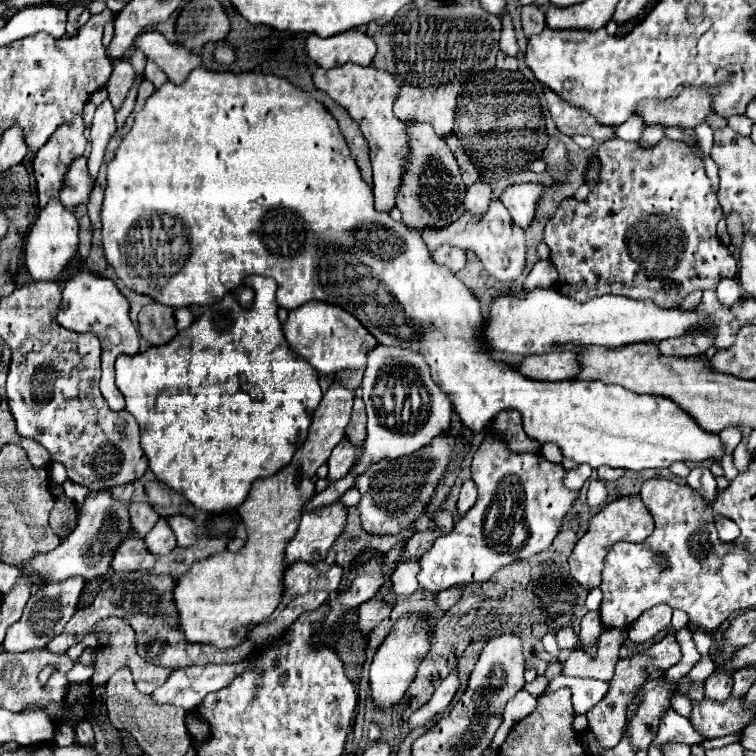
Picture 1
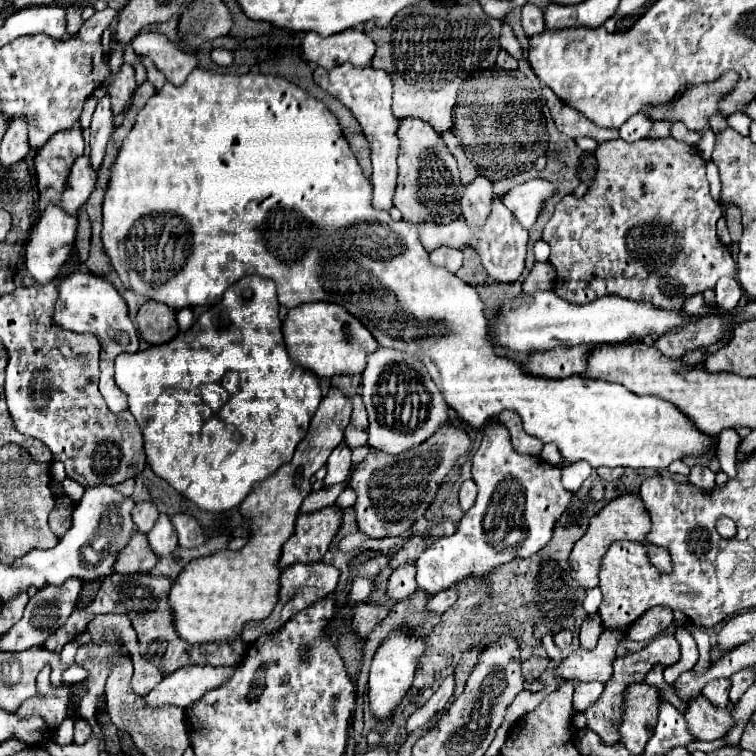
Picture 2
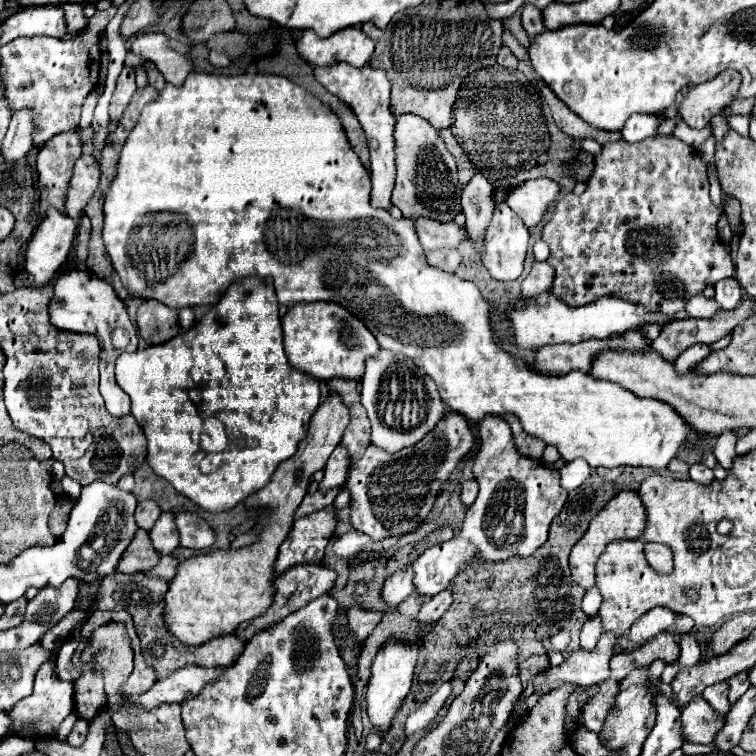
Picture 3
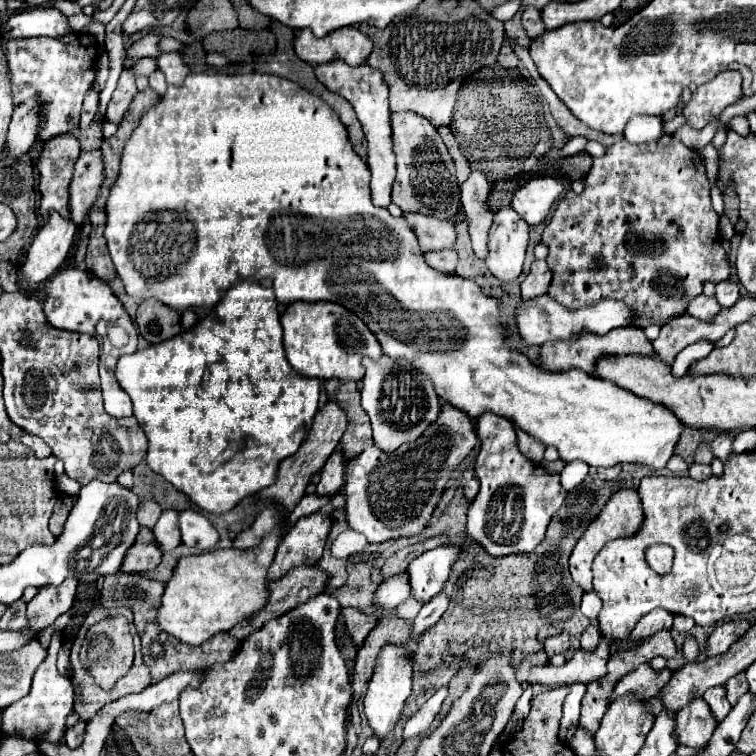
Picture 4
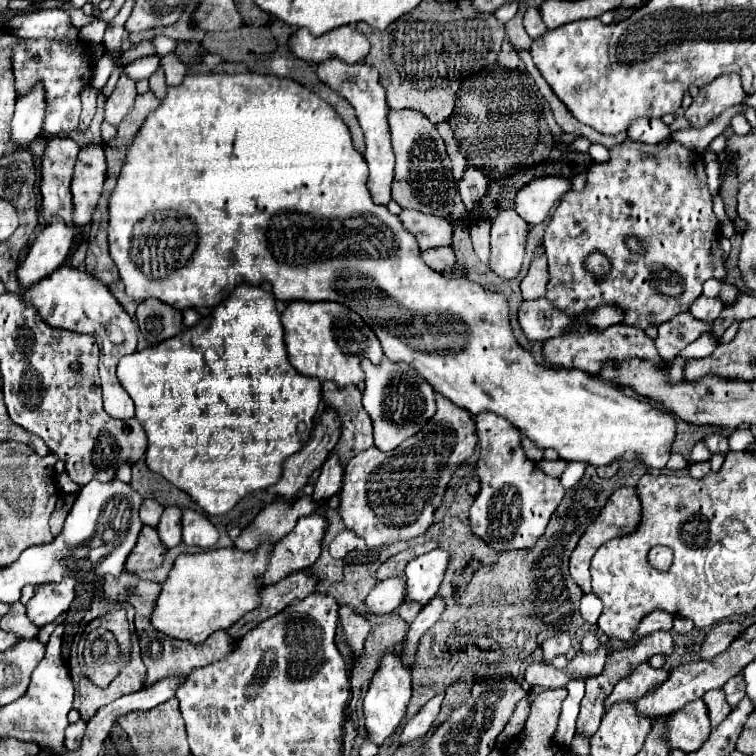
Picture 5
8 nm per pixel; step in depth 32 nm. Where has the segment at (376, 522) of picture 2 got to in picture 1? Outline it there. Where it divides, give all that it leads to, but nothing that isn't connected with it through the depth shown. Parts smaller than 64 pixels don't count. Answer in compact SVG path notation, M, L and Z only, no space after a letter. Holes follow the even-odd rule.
M454 434L438 436L438 440L434 440L434 444L422 452L402 460L382 460L382 464L374 464L374 468L368 468L362 476L358 476L356 488L362 494L358 506L364 528L370 534L398 534L404 526L416 520L416 514L420 514L430 502L438 480L444 476L448 460L458 444L460 440Z

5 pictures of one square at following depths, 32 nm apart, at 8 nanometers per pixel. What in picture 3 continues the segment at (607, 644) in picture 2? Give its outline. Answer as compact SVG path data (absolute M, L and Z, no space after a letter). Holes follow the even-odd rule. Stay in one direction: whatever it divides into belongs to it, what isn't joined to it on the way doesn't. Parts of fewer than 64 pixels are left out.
M604 632L594 650L572 652L562 666L548 668L540 674L546 682L572 682L572 684L598 684L610 676L610 660L618 638L612 632Z

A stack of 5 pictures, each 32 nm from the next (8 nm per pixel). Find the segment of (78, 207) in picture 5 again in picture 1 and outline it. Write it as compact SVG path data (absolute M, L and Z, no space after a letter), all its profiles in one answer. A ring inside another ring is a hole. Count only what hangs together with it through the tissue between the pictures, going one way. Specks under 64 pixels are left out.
M80 156L66 170L66 176L64 176L62 188L60 188L60 202L66 208L74 210L78 204L88 200L90 192L92 192L92 182L90 182L90 176L88 176L86 158Z

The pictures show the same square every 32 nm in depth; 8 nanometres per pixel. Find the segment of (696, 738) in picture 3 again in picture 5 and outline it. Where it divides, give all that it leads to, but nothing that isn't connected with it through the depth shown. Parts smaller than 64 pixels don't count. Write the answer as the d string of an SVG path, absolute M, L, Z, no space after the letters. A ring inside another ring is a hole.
M700 698L692 700L668 718L668 738L672 748L694 752L702 748L710 732L712 724L708 718L708 708Z

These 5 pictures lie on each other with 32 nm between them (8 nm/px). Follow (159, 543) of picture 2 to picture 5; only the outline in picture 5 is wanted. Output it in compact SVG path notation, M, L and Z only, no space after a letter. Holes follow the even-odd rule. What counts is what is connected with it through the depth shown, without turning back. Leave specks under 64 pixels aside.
M170 506L164 510L158 526L156 526L156 532L158 532L158 538L160 542L164 544L166 550L178 546L182 542L182 526L180 526L180 516L182 516L182 510L176 508L176 506Z

